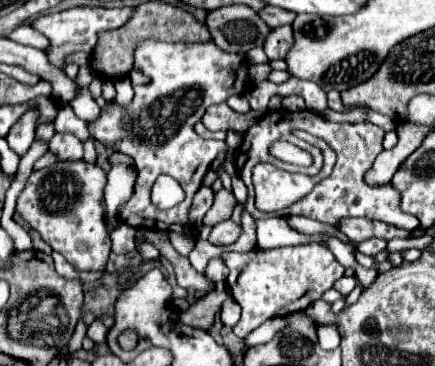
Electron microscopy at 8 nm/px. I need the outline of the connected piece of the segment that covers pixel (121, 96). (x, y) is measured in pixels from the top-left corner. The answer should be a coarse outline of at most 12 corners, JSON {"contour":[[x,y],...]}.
{"contour":[[129,77],[113,79],[117,89],[115,101],[127,105],[133,97]]}

